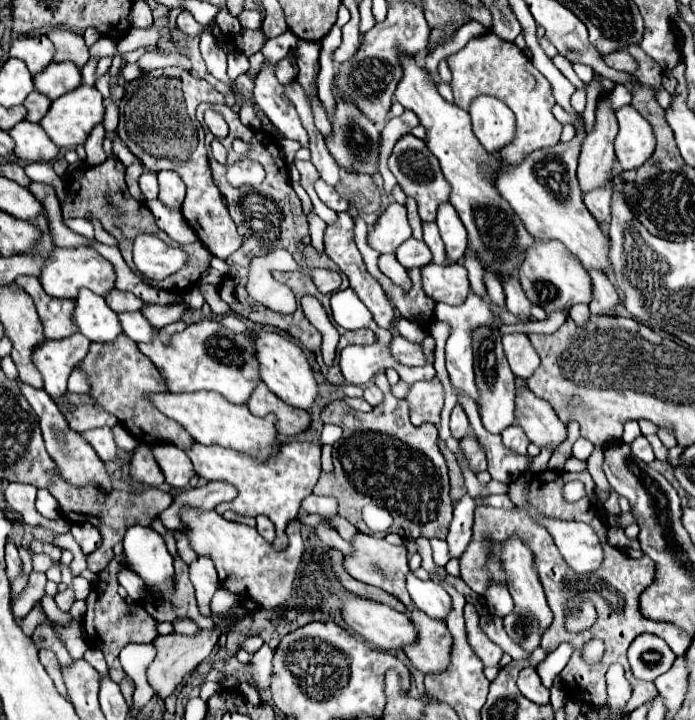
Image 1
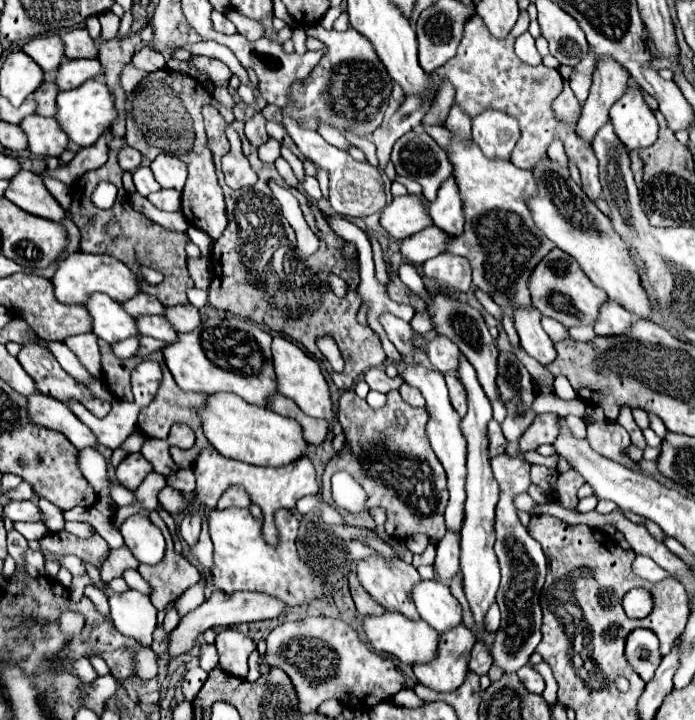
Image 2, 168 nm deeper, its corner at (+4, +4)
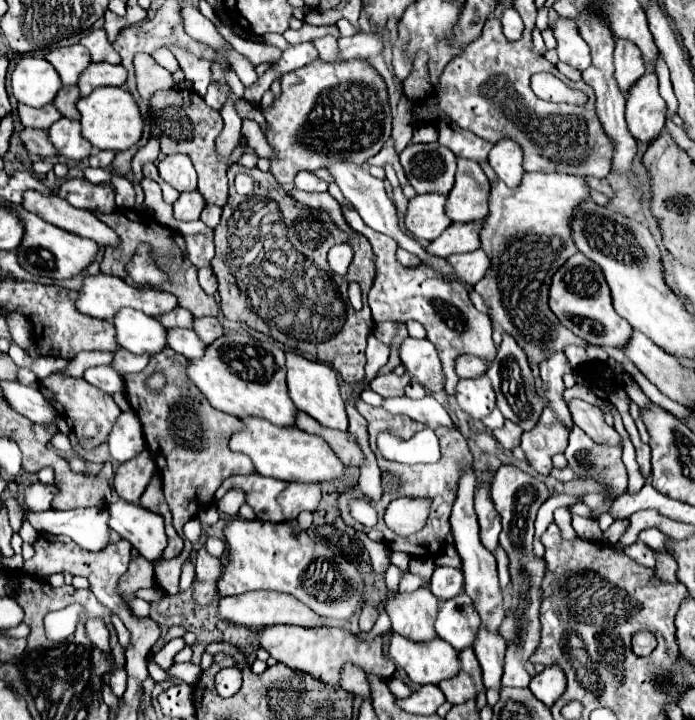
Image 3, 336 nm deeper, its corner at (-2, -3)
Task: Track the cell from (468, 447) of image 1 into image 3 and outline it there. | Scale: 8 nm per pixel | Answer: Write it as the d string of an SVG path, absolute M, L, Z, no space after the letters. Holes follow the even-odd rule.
M506 420L506 424L500 428L500 430L494 430L494 438L500 442L500 446L504 450L512 450L514 446L520 444L520 436L522 436L522 428L510 420Z

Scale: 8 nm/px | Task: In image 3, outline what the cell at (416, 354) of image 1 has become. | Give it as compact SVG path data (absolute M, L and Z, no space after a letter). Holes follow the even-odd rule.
M462 354L460 358L456 358L456 374L460 378L478 378L488 370L488 362L472 356L472 354Z

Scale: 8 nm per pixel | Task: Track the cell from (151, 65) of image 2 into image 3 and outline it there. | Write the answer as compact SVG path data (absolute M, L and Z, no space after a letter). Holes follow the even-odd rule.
M160 48L160 50L156 50L154 54L152 54L152 58L160 64L160 66L164 66L168 72L176 72L176 70L180 70L180 66L178 66L178 60L174 58L174 54L170 52L170 50L166 50L166 48Z

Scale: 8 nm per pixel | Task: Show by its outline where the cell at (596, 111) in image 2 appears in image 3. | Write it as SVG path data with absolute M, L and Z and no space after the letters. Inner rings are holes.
M616 40L614 66L616 66L614 78L622 92L626 92L646 72L646 64L642 62L642 52L638 50L638 46L634 46L634 42L626 40Z

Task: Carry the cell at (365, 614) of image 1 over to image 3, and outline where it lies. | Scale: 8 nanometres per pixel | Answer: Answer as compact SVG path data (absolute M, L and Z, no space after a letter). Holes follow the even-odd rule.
M392 634L388 652L414 684L438 684L454 678L460 668L458 652L442 638L410 642L400 634Z

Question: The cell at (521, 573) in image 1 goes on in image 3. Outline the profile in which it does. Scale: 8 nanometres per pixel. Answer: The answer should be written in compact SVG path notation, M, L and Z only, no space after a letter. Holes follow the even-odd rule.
M500 466L494 482L492 482L492 502L502 516L502 534L500 544L508 552L510 558L510 586L512 586L512 602L510 610L500 626L500 634L506 638L508 650L506 650L506 664L504 664L504 676L502 686L520 686L526 688L530 684L530 674L524 670L522 662L530 658L530 654L538 646L538 632L540 632L540 620L538 620L538 608L540 608L540 584L546 572L544 560L536 560L532 552L532 540L534 540L534 520L536 512L550 498L548 488L540 478L534 478L516 466Z

